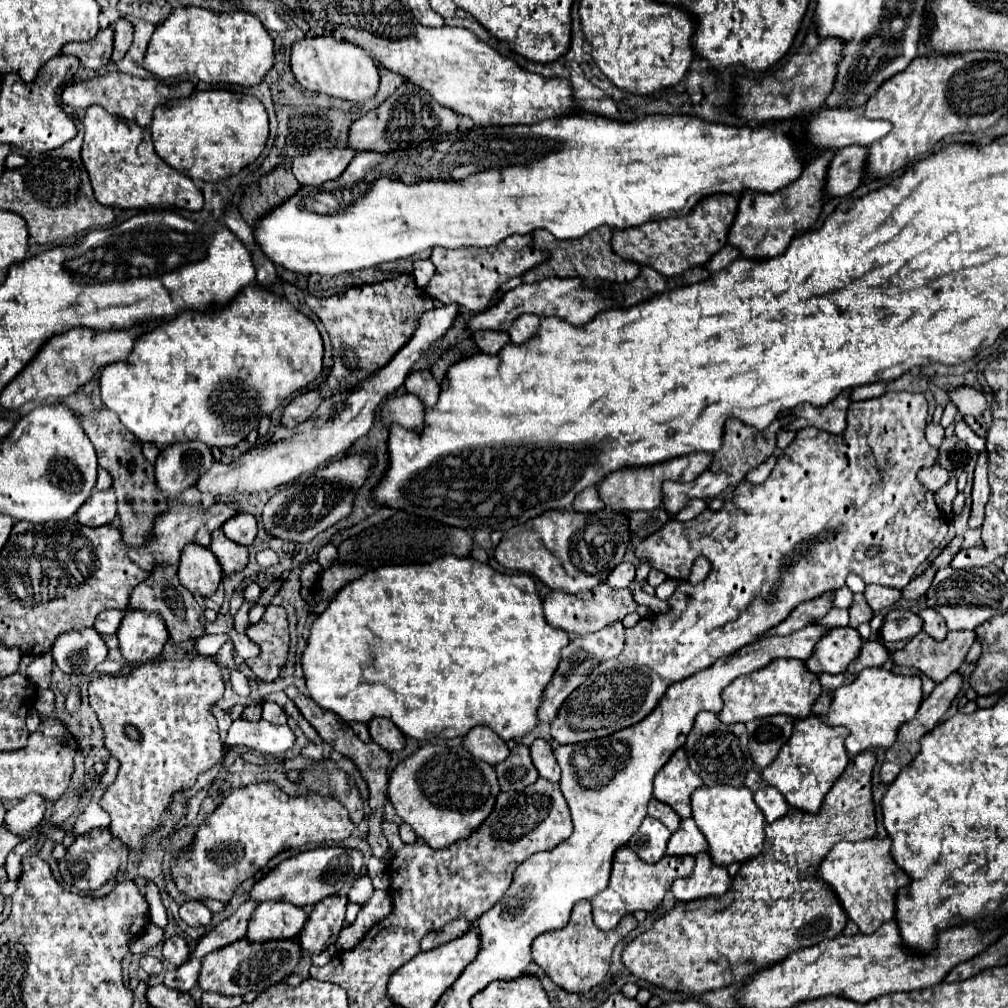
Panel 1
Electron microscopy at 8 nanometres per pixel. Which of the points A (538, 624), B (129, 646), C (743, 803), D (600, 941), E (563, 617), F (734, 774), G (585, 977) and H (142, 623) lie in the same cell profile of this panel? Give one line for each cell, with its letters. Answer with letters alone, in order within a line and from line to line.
A
B H
C
D G
E
F

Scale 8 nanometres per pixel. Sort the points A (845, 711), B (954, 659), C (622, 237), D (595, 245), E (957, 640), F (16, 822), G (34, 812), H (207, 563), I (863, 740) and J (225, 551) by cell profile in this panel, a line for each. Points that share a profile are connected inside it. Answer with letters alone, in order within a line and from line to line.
A I
B E
C
D
F G
H
J

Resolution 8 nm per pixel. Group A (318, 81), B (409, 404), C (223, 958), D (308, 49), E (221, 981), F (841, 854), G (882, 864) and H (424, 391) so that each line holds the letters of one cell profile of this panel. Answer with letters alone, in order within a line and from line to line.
A D
B
C E
F G
H

